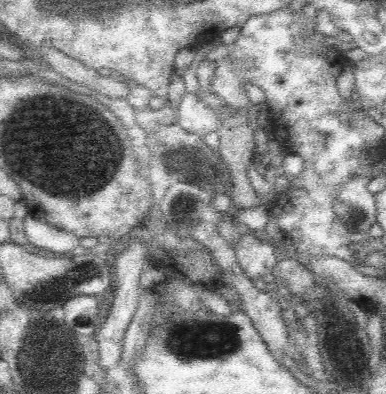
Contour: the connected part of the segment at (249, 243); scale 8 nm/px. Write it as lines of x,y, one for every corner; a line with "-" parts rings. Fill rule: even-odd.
254,234
240,236
240,240
234,242
234,248
238,264
250,280
260,282
264,274
274,274
274,266
278,264
278,248
274,248
268,238
258,238

